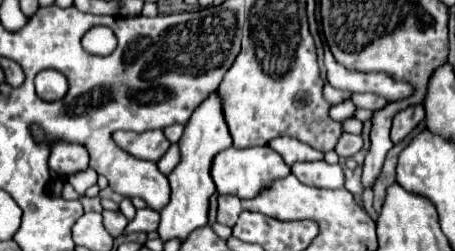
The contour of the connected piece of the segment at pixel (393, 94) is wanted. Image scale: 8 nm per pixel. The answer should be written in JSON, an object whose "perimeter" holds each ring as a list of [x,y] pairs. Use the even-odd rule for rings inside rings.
{"perimeter":[[[325,48],[325,68],[327,68],[327,82],[339,90],[371,92],[387,98],[389,102],[409,98],[407,94],[415,92],[415,88],[409,82],[395,80],[387,72],[357,72],[345,68],[333,58],[329,48]]]}

